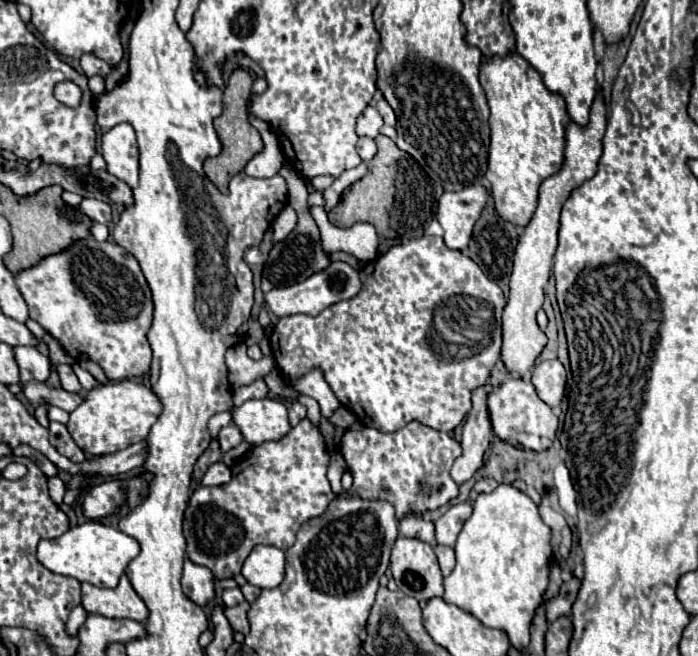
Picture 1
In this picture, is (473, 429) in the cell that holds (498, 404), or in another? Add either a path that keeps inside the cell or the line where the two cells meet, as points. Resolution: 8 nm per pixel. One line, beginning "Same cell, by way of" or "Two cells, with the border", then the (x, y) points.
Two cells, with the border (492, 391), (490, 392), (490, 394), (488, 394), (486, 404), (488, 407), (489, 419), (491, 420), (493, 435)

